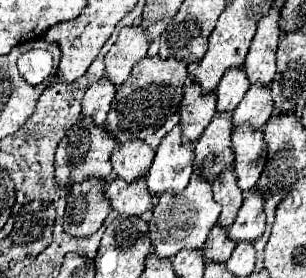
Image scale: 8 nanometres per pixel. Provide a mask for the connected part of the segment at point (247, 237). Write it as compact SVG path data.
M250 191L238 211L236 221L228 229L228 237L234 243L244 243L244 241L256 241L264 233L264 199L260 197L258 191Z

